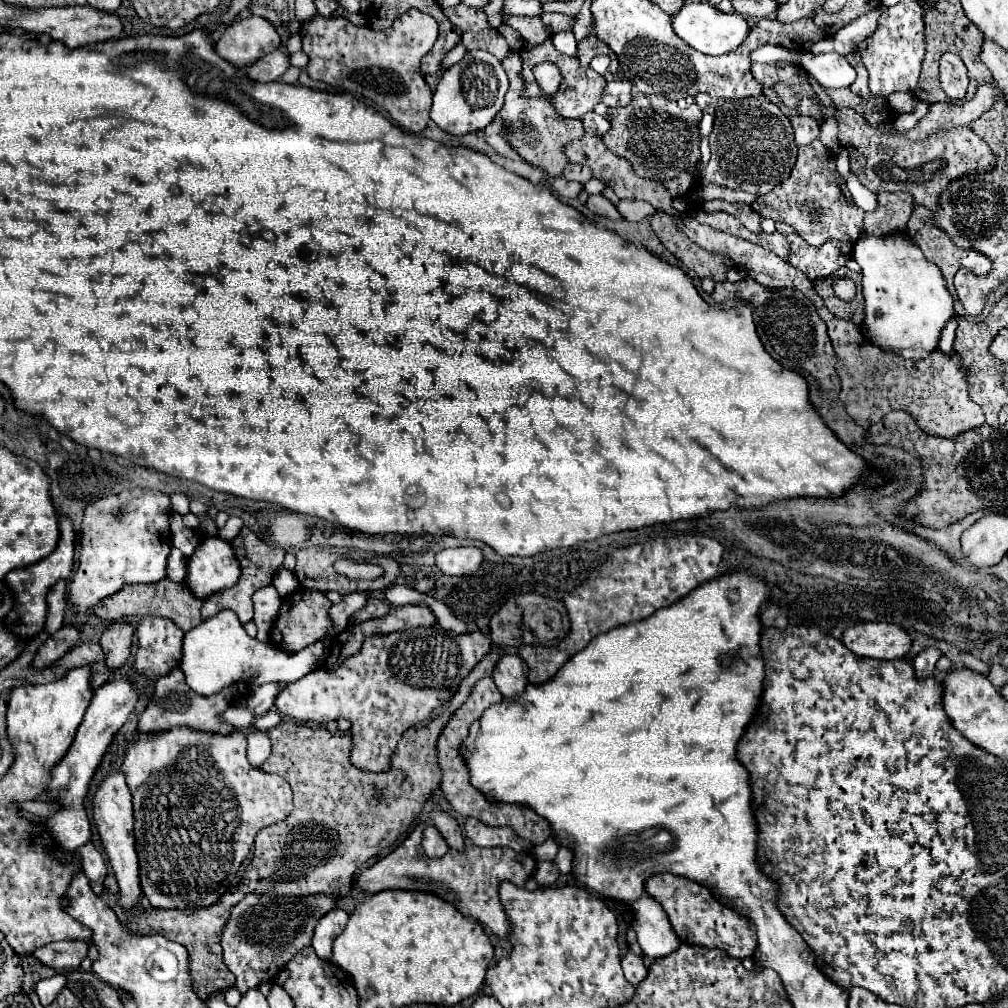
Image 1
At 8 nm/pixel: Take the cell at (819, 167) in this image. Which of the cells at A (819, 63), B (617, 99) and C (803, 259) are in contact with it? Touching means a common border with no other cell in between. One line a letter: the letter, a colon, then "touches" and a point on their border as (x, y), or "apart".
A: apart
B: apart
C: touches (822, 243)

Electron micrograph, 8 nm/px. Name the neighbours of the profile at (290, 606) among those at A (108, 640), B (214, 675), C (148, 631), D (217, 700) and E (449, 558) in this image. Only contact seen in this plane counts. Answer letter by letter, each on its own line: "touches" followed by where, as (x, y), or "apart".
A: apart
B: touches (297, 650)
C: apart
D: apart
E: apart

